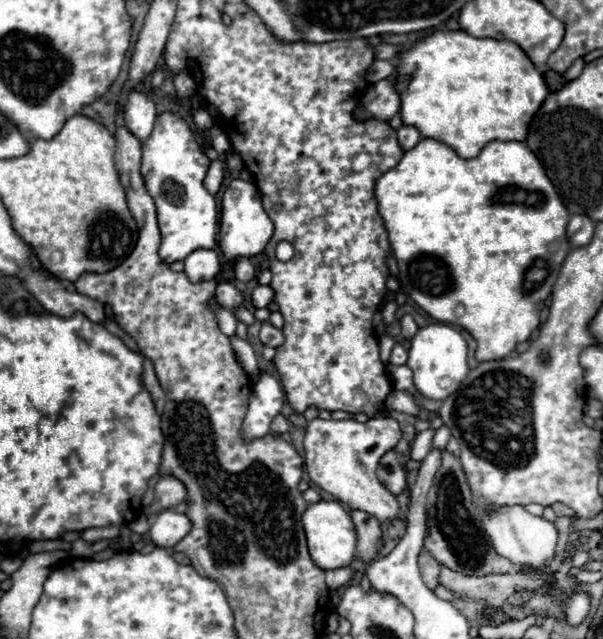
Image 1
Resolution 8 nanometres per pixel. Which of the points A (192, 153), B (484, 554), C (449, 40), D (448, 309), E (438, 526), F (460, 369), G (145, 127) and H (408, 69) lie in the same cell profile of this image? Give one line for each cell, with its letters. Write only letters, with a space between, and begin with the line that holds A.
A
B E
C H
D
F
G

